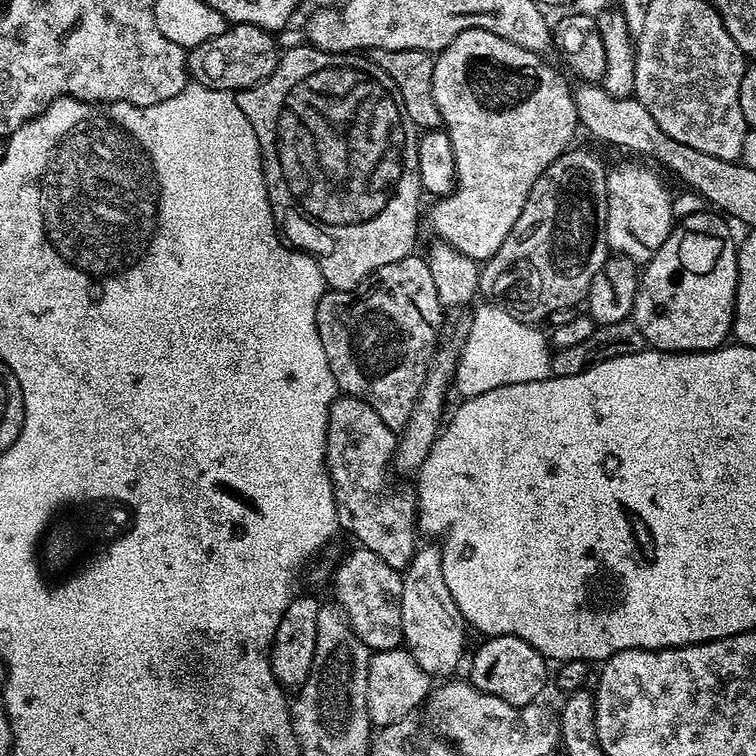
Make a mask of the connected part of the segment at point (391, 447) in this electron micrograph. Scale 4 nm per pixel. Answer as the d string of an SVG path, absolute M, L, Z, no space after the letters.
M347 394L337 395L336 401L330 406L328 415L328 449L324 461L328 463L328 477L332 480L332 493L336 499L336 522L356 539L355 543L361 548L374 550L378 558L386 562L386 566L397 570L408 567L412 555L418 547L418 509L415 491L392 492L388 485L388 467L396 456L398 436L393 429L382 422L382 418L370 407L368 401L359 396Z

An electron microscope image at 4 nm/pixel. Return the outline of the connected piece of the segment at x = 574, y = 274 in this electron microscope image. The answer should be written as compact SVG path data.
M569 147L568 151L562 153L557 160L553 162L538 178L538 182L534 182L534 186L530 190L530 194L526 198L526 206L522 206L522 214L518 214L518 222L514 222L514 230L510 230L510 234L506 234L506 242L502 242L502 246L498 246L496 253L483 261L480 270L480 292L483 293L491 303L500 305L513 316L513 318L530 325L539 325L539 320L544 320L547 316L552 316L555 312L560 312L563 308L572 308L576 303L583 301L587 297L590 290L590 282L594 282L594 274L598 274L598 270L602 270L602 266L609 258L610 249L608 239L606 238L606 218L608 217L608 187L606 186L606 164L603 164L598 157L592 152L587 152L584 148Z

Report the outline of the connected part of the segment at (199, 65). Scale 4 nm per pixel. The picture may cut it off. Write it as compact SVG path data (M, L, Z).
M232 24L222 34L202 42L187 53L188 75L195 83L229 94L252 88L274 74L280 61L282 48L276 45L272 36L275 35L269 29L260 28L257 24Z

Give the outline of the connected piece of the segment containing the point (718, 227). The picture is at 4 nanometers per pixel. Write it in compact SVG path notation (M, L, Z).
M712 210L685 216L673 227L654 258L643 265L631 319L653 349L710 352L732 336L740 267L736 257L738 240L732 237L727 223L723 215Z

